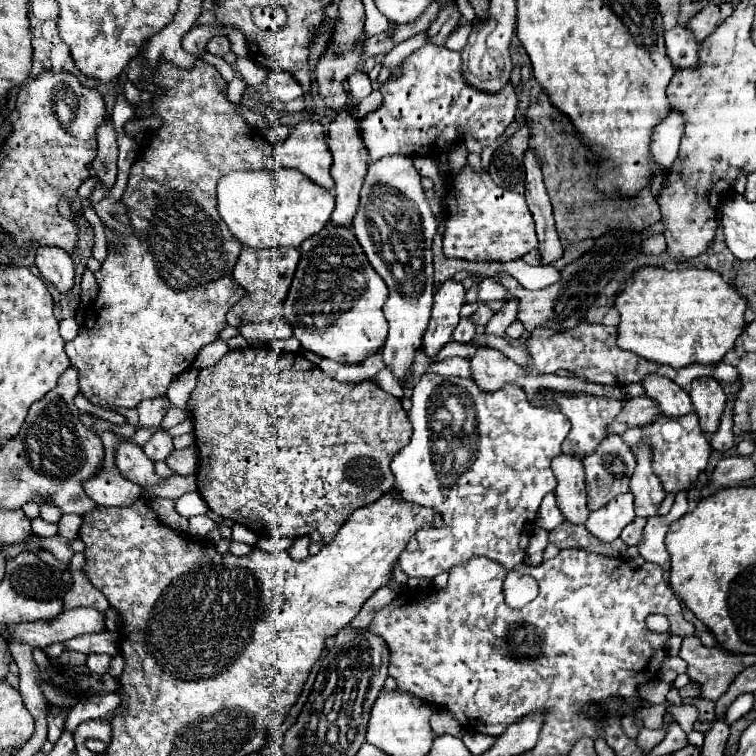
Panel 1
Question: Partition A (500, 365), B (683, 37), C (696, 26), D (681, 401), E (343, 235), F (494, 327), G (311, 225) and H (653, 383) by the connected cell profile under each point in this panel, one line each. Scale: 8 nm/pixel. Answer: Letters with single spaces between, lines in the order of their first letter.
A
B
C
D H
E
F
G

